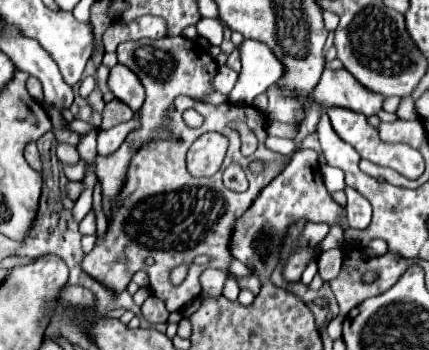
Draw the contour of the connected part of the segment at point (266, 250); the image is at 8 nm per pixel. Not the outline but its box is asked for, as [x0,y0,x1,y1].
[232,149,348,279]

